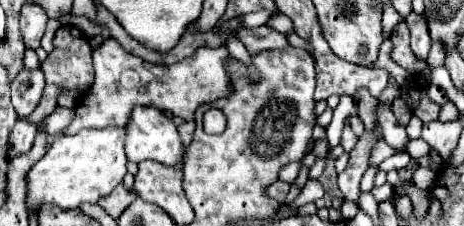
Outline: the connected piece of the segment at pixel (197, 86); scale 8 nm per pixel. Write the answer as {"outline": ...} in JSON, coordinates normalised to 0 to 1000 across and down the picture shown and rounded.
{"outline":[[[244,164],[226,173],[209,217],[200,217],[200,288],[205,288],[205,358],[175,447],[162,473],[162,527],[136,580],[140,597],[162,597],[175,571],[231,571],[231,562],[265,562],[278,491],[295,465],[330,465],[351,500],[390,518],[399,535],[420,527],[420,491],[438,456],[455,456],[472,429],[494,420],[494,332],[485,323],[481,270],[494,252],[485,208],[433,208],[399,270],[377,288],[334,288],[317,279],[304,252],[291,252],[261,217]]]}

